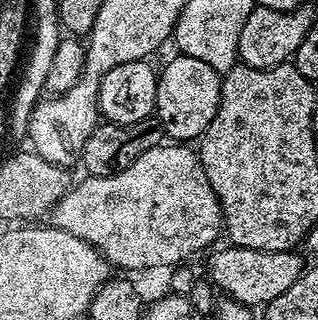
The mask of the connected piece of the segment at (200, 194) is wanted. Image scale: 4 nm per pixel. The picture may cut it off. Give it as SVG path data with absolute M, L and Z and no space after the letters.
M162 142L158 148L139 154L131 166L110 176L86 175L72 185L65 197L51 209L52 227L70 232L97 249L114 269L169 268L196 254L223 232L221 203L207 182L198 153L181 142Z

